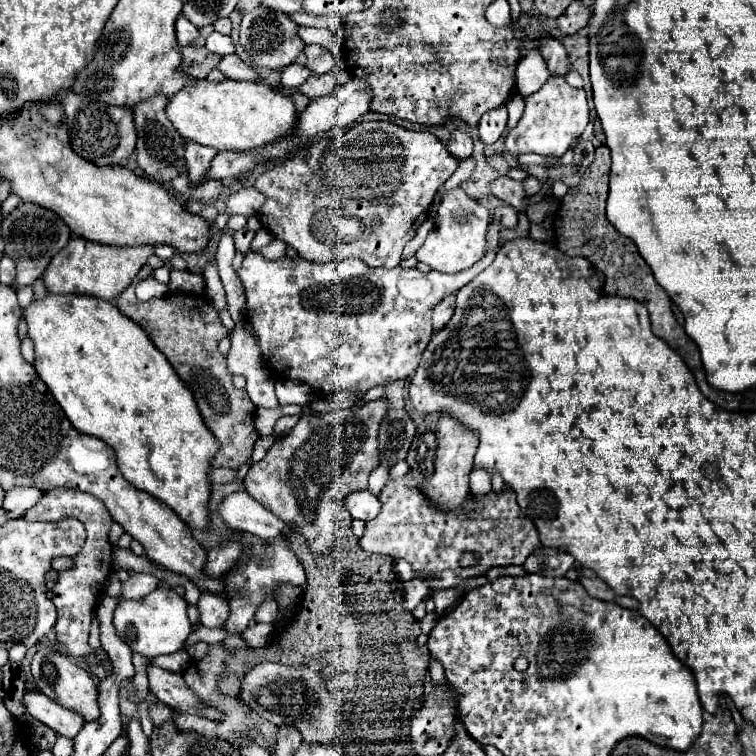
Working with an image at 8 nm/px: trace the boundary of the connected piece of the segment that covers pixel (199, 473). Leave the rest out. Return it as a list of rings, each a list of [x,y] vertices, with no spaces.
[[[51,292],[23,308],[21,320],[27,324],[27,334],[35,344],[33,366],[73,428],[107,442],[117,454],[121,474],[135,488],[159,498],[191,526],[207,528],[211,484],[205,476],[211,468],[209,460],[219,450],[217,440],[207,426],[203,426],[193,394],[169,366],[167,358],[149,342],[149,336],[137,326],[137,322],[131,322],[115,304],[103,298]]]

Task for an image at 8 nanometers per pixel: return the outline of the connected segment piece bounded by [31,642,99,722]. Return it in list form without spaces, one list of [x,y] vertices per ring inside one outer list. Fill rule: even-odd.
[[[37,644],[37,652],[31,660],[31,674],[35,678],[35,686],[49,696],[51,700],[63,704],[65,708],[77,710],[87,722],[99,718],[99,706],[97,706],[97,686],[91,680],[91,674],[85,672],[71,656],[57,652],[49,644]]]

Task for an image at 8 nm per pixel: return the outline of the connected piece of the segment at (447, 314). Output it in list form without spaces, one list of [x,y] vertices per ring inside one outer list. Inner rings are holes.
[[[449,294],[433,308],[433,328],[441,330],[449,322],[453,310],[455,310],[455,294]]]

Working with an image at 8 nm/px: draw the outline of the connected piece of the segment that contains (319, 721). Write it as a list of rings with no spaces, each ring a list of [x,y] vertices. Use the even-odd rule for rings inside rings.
[[[313,658],[313,662],[297,668],[263,662],[247,672],[241,684],[241,698],[251,706],[255,714],[269,720],[271,724],[291,726],[299,730],[303,742],[337,742],[337,738],[341,736],[343,706],[341,700],[327,690],[325,680],[321,678],[321,670],[325,670],[325,658]]]

